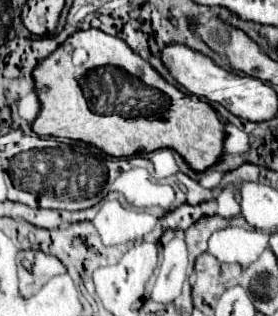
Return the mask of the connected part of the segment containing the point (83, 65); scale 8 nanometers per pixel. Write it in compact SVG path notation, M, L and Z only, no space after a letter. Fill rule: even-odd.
M99 29L77 31L57 51L53 51L45 61L37 65L33 77L41 101L41 111L33 123L33 131L41 137L51 135L51 137L85 141L113 157L131 157L141 151L149 153L161 147L169 147L177 151L193 171L209 169L223 155L225 125L221 123L217 111L207 101L183 93L175 85L167 83L145 59L141 59L135 51L131 51L127 43L119 37L107 35ZM107 65L125 69L129 75L141 79L147 87L157 89L155 97L147 97L147 111L137 113L137 103L131 103L131 107L123 107L125 117L121 117L121 115L95 115L87 107L87 99L83 99L83 87L79 87L79 75L87 75L87 71L95 71L95 67L107 67Z

